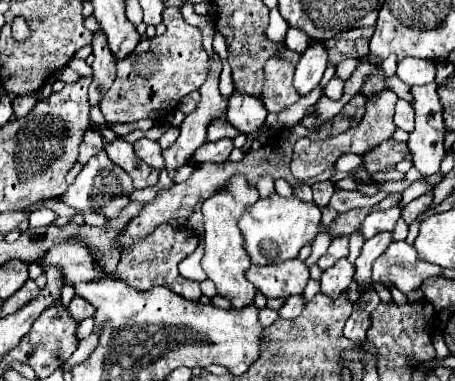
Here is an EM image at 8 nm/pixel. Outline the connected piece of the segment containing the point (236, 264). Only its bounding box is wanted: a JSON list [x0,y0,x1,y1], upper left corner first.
[202,174,258,308]

